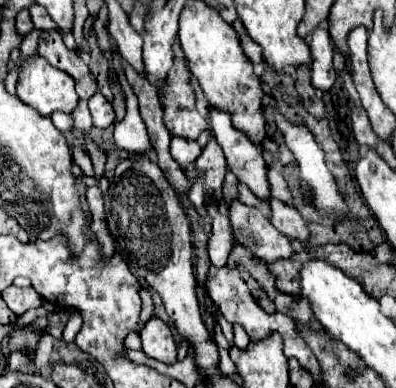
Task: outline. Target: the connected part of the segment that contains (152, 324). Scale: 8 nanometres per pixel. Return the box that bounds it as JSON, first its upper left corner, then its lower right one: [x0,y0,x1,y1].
[140,318,176,364]

